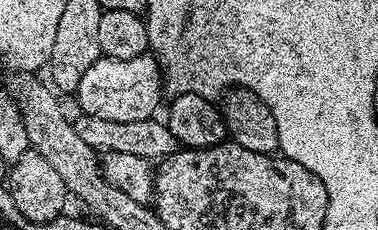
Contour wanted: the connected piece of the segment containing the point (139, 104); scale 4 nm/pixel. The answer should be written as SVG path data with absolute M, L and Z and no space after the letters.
M151 55L135 57L129 61L113 61L101 56L82 75L74 100L80 104L85 117L110 119L110 123L138 123L150 121L157 116L156 108L162 98L162 70Z

